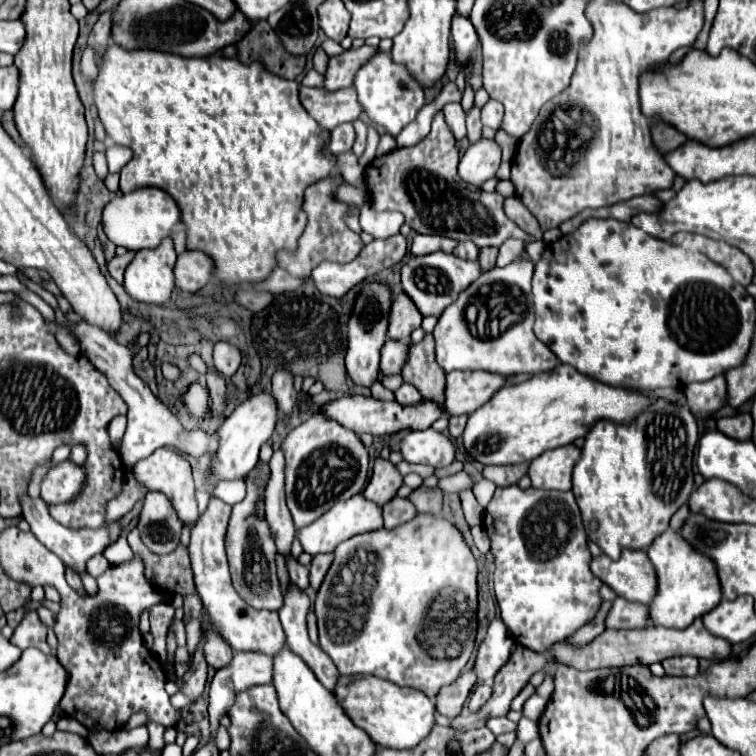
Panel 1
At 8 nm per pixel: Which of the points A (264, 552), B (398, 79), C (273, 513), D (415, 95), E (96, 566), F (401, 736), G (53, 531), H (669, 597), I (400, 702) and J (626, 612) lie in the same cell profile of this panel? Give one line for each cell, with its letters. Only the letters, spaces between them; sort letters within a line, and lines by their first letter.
A
B D
C
E
F I
G
H
J

